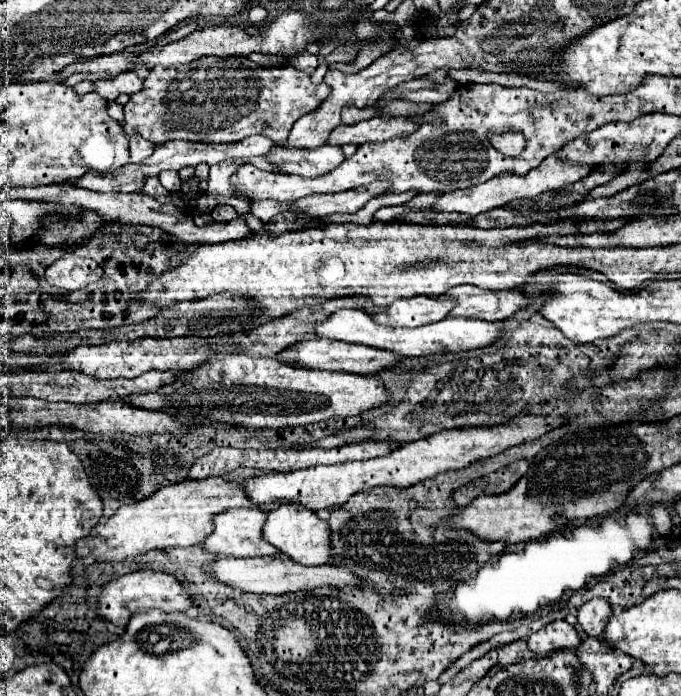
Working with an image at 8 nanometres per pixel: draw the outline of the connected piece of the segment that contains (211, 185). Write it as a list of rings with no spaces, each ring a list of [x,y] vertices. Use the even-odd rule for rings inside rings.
[[[224,161],[224,163],[216,163],[210,167],[210,177],[208,177],[208,195],[228,195],[228,197],[236,197],[238,191],[234,187],[230,187],[230,177],[232,173],[238,169],[238,165],[234,165],[232,161]]]

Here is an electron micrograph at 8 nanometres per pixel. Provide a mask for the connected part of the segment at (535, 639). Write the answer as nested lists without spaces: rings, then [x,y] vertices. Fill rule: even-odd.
[[[552,621],[528,637],[528,647],[536,655],[548,655],[560,649],[578,649],[578,645],[578,633],[566,621]]]

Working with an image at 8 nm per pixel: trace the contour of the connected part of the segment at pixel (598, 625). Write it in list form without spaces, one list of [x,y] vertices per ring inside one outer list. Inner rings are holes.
[[[592,599],[578,609],[578,623],[590,637],[600,637],[612,617],[612,607],[606,599]]]

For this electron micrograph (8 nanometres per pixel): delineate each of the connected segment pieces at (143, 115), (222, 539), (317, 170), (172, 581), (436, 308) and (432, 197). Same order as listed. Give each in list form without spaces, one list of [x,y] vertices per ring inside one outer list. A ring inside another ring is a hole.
[[[162,65],[152,67],[138,93],[124,105],[126,135],[142,135],[152,143],[174,139],[202,143],[236,143],[250,135],[266,135],[284,145],[290,127],[302,115],[320,107],[328,97],[326,83],[314,85],[304,71],[284,67],[238,67],[238,69],[192,69],[176,71]]]
[[[258,507],[224,511],[222,515],[216,515],[216,529],[212,535],[206,537],[202,545],[212,553],[230,557],[280,555],[280,551],[262,537],[262,527],[266,519],[268,513]]]
[[[322,145],[312,151],[272,147],[266,159],[280,173],[300,175],[300,177],[320,177],[338,167],[344,161],[344,153],[334,145]]]
[[[154,569],[134,571],[116,581],[110,581],[102,587],[100,595],[100,615],[118,627],[126,627],[130,617],[140,611],[162,609],[164,613],[172,613],[172,611],[186,611],[190,607],[192,607],[192,595],[180,585],[180,581],[170,573]]]
[[[410,297],[410,299],[398,299],[384,313],[374,315],[376,323],[388,325],[388,327],[420,327],[438,323],[448,317],[448,313],[454,309],[452,299],[434,299],[434,297]]]
[[[420,193],[412,201],[408,201],[406,207],[410,207],[412,211],[424,211],[424,209],[432,207],[436,203],[436,199],[438,199],[436,193]]]

